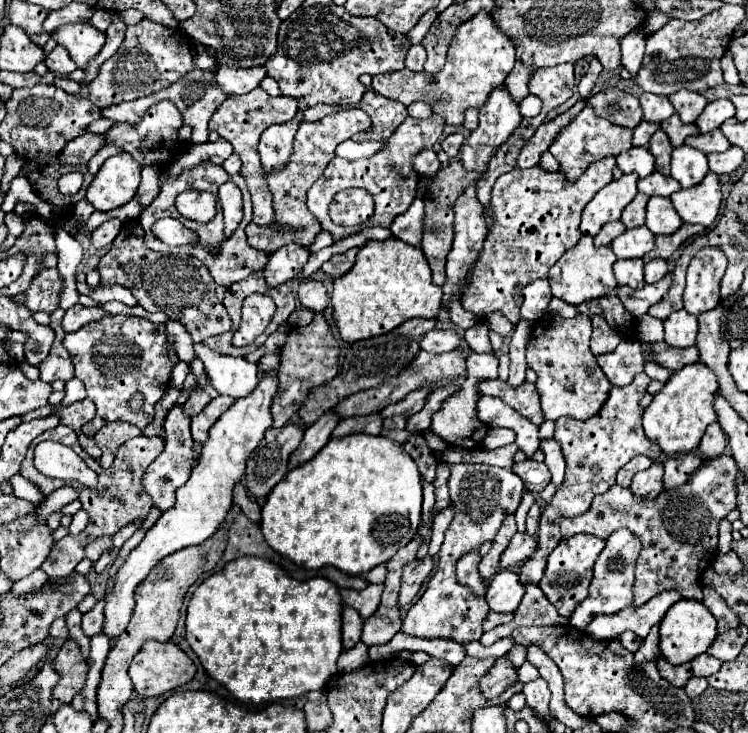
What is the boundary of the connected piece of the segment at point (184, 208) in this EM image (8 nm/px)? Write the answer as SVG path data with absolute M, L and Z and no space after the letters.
M188 190L176 198L176 208L190 220L208 222L216 215L216 196L208 192Z

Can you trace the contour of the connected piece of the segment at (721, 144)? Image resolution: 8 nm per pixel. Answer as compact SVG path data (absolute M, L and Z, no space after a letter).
M716 128L716 130L710 130L706 134L698 134L698 136L688 136L686 138L686 144L692 146L692 148L698 148L706 154L710 152L726 152L730 148L730 142L726 140L726 136Z

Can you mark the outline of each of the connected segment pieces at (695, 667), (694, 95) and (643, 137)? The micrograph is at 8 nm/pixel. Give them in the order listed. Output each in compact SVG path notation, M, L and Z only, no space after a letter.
M700 654L690 664L692 664L692 672L696 676L704 676L704 678L710 676L710 674L716 674L722 666L722 662L718 658L712 658L710 654Z
M680 90L676 94L670 96L670 102L672 106L676 108L676 114L682 118L682 122L696 122L698 114L706 108L708 100L698 94L698 92L692 92L692 90Z
M640 122L640 126L634 128L634 138L632 144L634 146L648 146L648 140L652 138L652 134L658 130L660 126L656 122Z

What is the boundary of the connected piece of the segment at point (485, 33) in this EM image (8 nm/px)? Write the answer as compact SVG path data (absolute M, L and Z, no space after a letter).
M480 12L456 28L456 34L448 48L446 64L440 72L426 74L426 72L400 70L402 76L396 78L396 84L378 82L380 76L374 76L372 88L382 96L398 100L406 106L410 106L416 100L422 100L430 104L432 110L446 120L446 124L460 126L464 122L464 110L480 108L486 102L490 90L506 80L508 72L514 66L514 60L516 56L510 38L494 26L488 12Z

